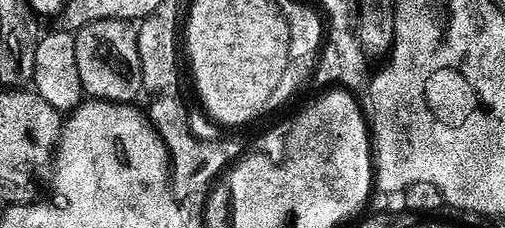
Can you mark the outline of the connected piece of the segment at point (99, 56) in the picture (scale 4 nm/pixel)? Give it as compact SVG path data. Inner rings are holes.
M117 18L89 22L74 33L77 74L81 74L81 86L90 99L131 104L134 96L141 92L143 80L135 33L136 29L128 21Z

